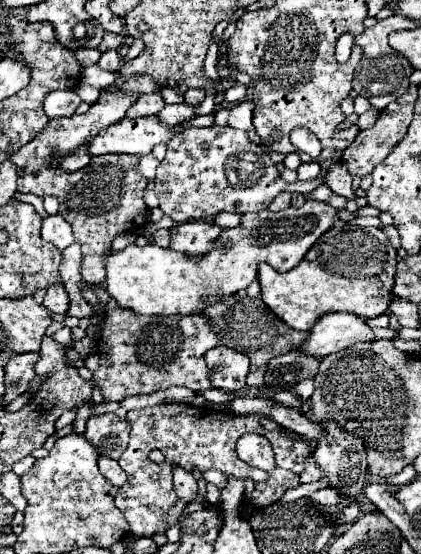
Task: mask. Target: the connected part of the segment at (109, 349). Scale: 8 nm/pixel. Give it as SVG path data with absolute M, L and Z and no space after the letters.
M109 300L107 316L97 340L99 368L91 382L101 388L105 402L119 402L133 394L153 394L171 386L185 386L193 392L211 388L203 354L219 346L217 334L209 330L207 318L193 316L141 316Z

